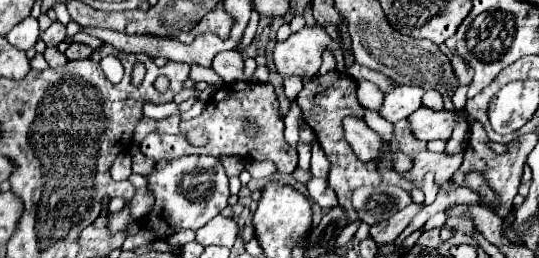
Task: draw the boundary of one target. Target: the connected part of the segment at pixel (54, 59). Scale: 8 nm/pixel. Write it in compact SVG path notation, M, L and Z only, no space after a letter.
M48 47L48 49L44 51L44 59L48 61L48 65L50 65L50 67L66 65L66 61L68 61L62 53L58 53L58 51L56 51L56 47Z

